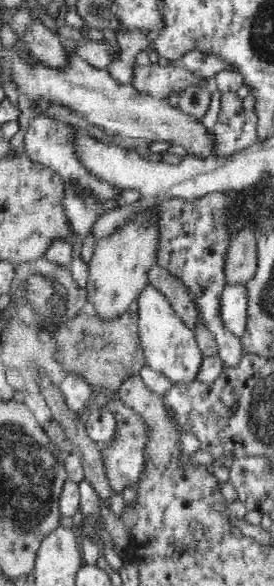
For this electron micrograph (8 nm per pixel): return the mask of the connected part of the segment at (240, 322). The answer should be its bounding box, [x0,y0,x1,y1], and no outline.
[220,283,248,338]

